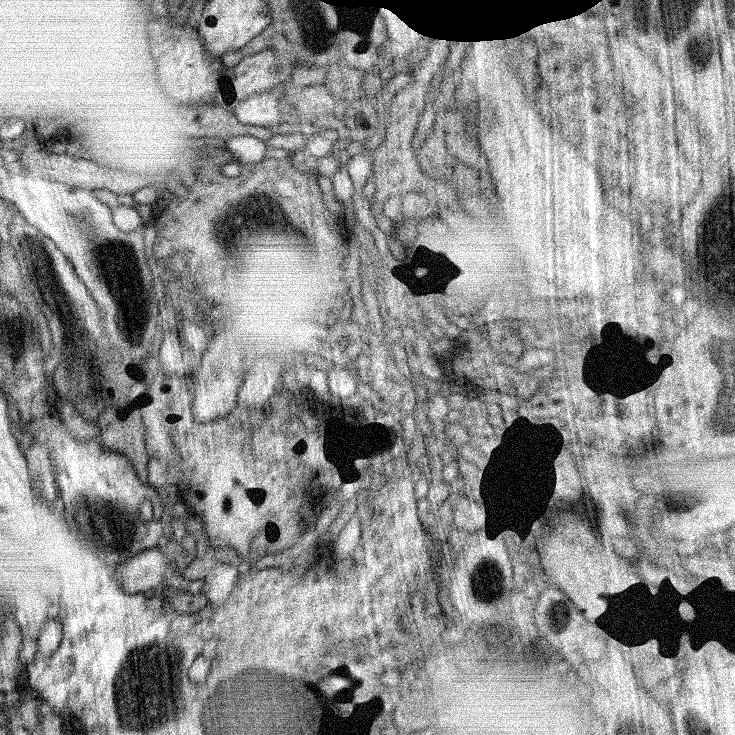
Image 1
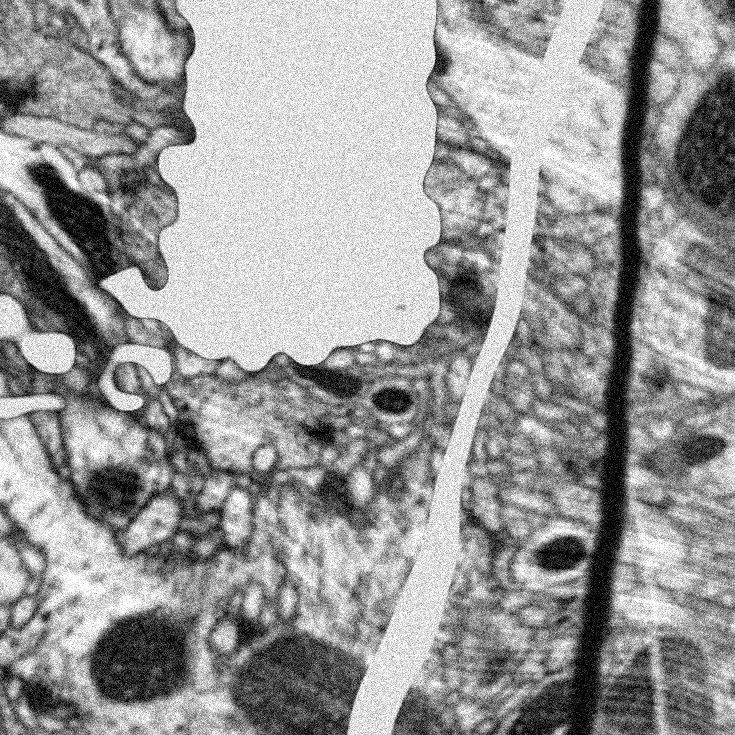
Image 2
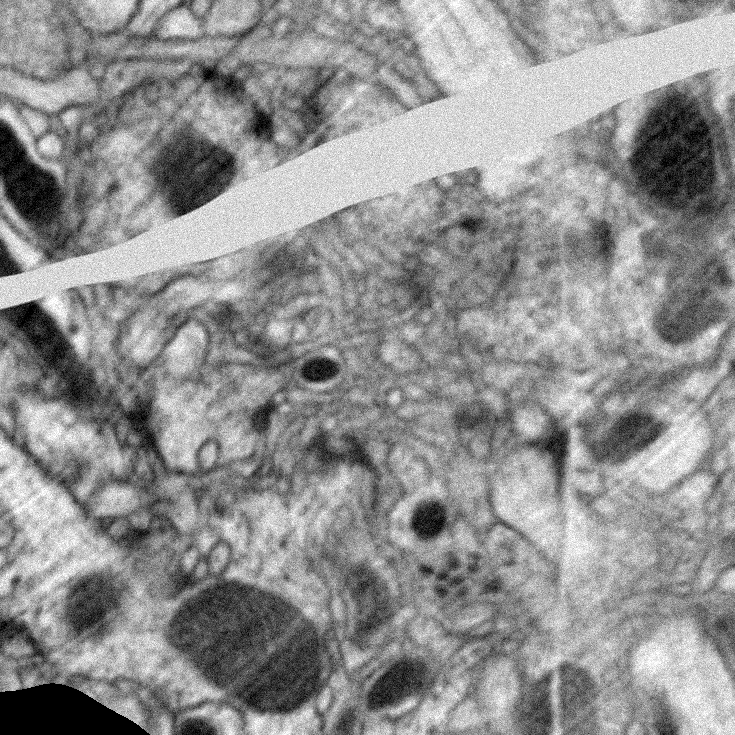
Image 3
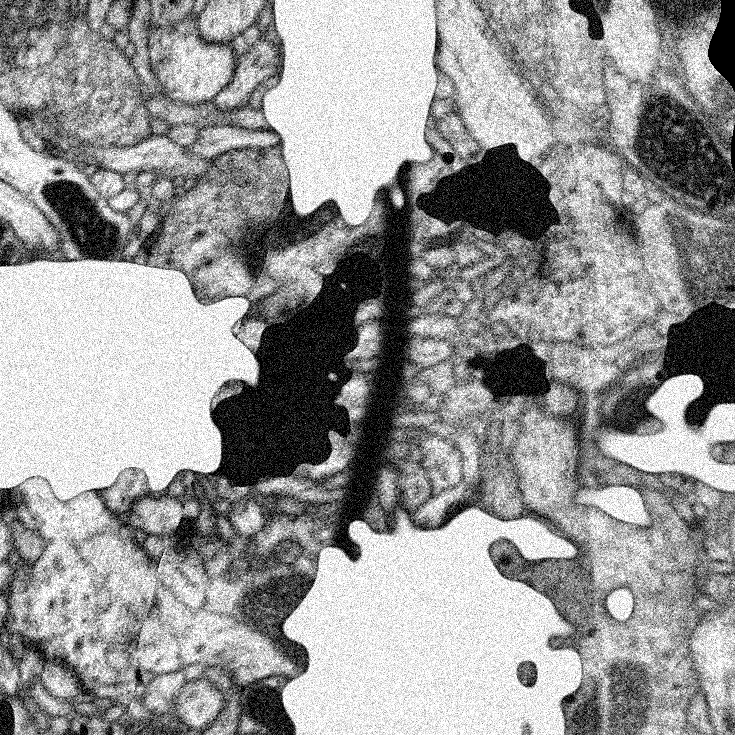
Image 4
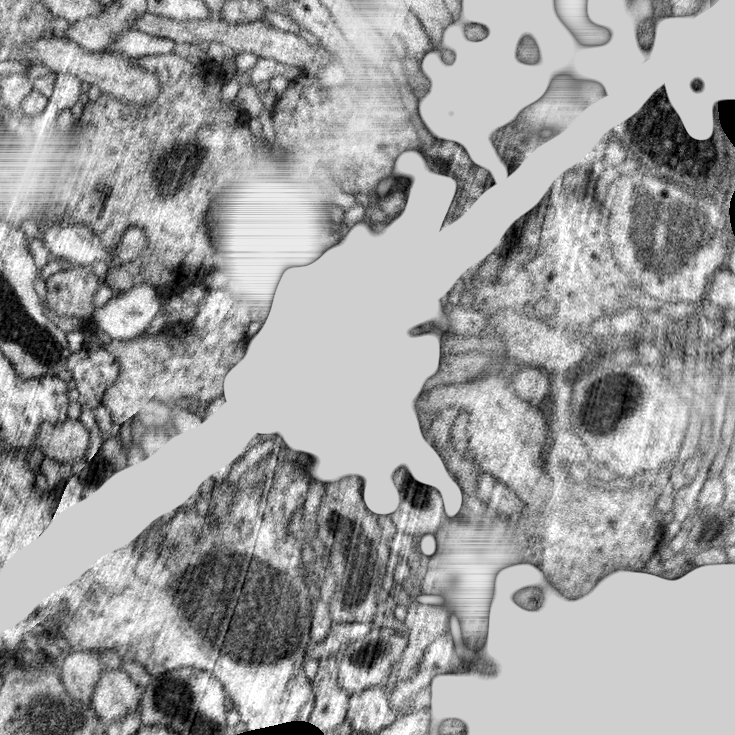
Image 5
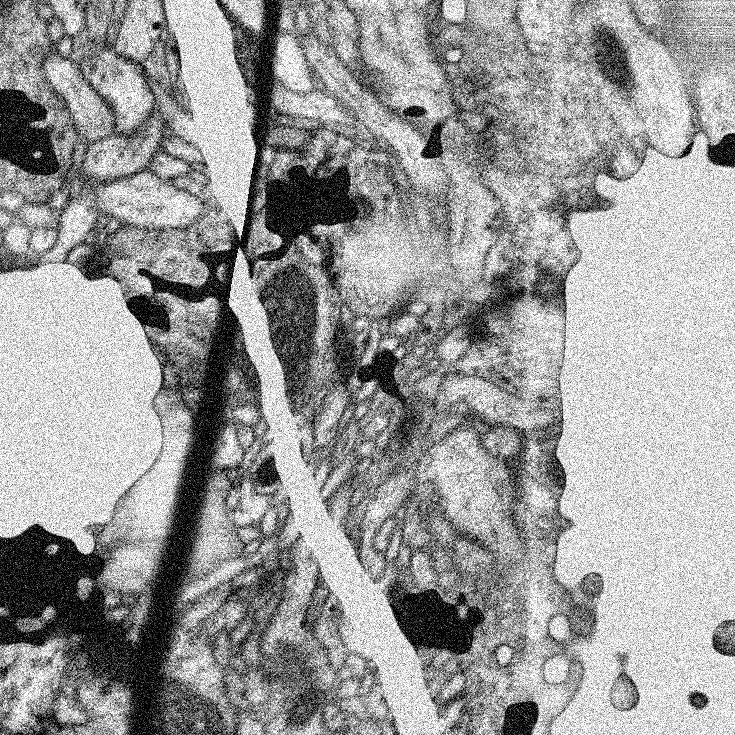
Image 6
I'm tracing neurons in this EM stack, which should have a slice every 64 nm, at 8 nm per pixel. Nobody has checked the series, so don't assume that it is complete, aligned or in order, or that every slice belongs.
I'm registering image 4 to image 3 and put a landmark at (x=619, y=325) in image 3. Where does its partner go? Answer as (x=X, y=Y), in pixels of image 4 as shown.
(x=653, y=298)

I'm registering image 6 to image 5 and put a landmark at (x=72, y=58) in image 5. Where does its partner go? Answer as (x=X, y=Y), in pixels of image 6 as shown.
(x=88, y=188)

